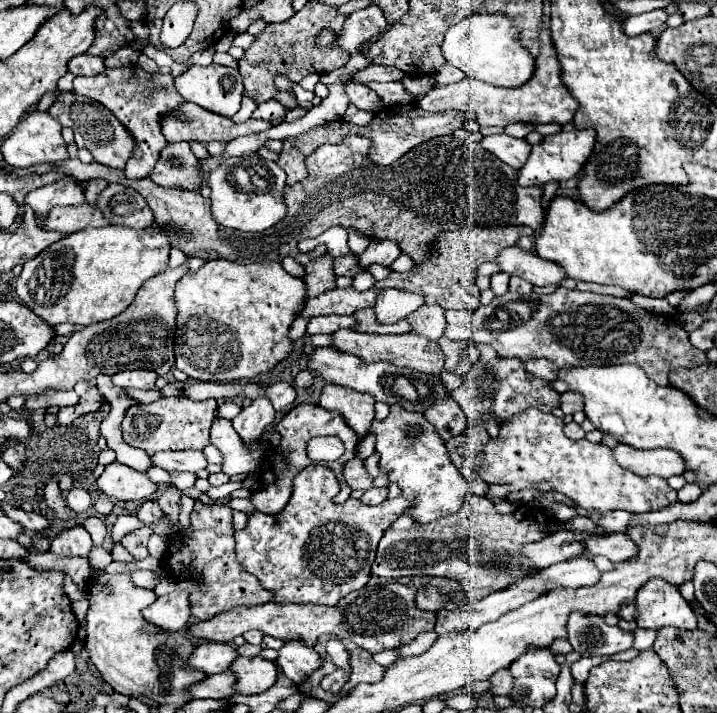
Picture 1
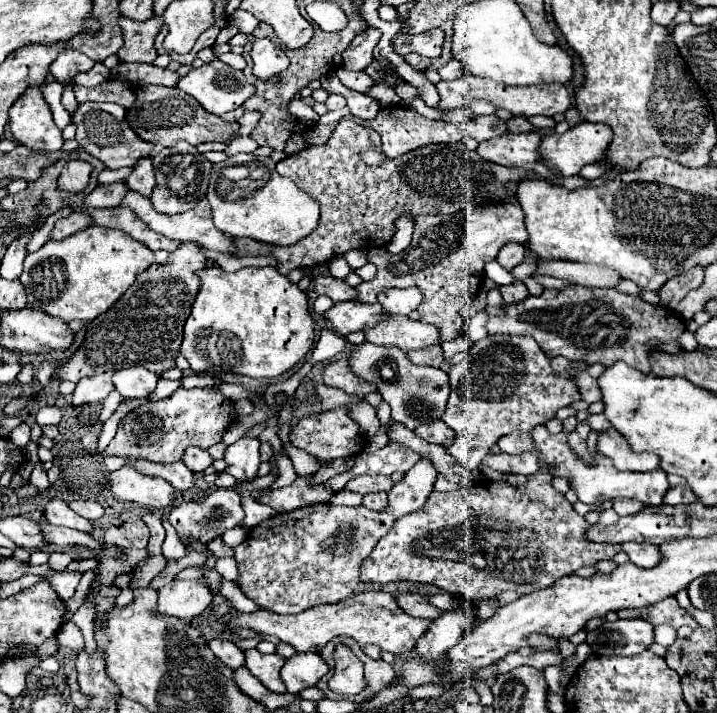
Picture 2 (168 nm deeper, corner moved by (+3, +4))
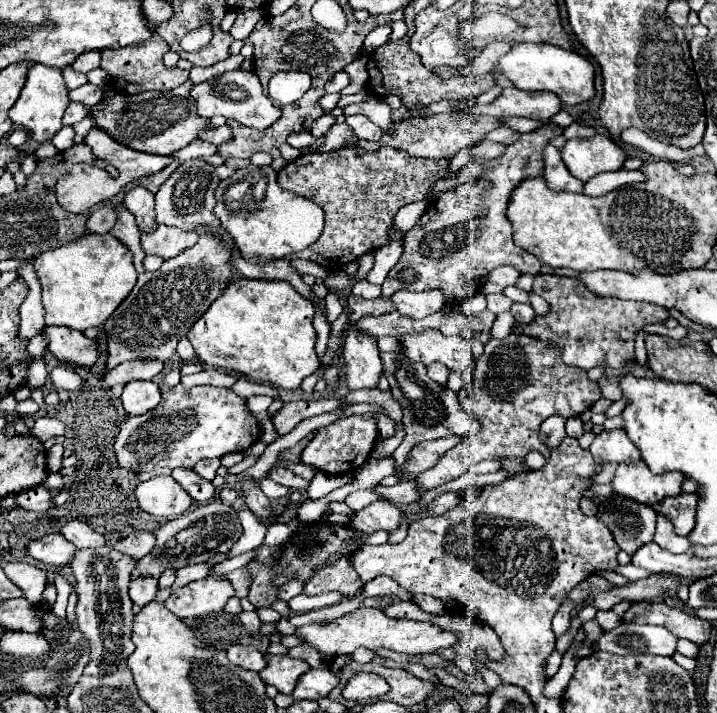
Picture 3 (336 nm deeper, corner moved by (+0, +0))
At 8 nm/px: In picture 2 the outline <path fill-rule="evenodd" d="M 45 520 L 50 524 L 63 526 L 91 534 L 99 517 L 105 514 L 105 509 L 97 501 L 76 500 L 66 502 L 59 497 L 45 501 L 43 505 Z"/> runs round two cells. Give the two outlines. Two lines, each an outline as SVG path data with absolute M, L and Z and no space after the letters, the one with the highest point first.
M56 496L45 501L43 511L46 518L45 520L53 525L79 530L87 534L91 534L95 526L95 523L92 521L84 519L81 515L78 515L78 513L72 511L71 508L68 507L68 502Z
M76 500L68 502L68 507L72 511L81 515L84 519L88 519L96 523L97 519L105 514L105 509L97 501L93 500Z

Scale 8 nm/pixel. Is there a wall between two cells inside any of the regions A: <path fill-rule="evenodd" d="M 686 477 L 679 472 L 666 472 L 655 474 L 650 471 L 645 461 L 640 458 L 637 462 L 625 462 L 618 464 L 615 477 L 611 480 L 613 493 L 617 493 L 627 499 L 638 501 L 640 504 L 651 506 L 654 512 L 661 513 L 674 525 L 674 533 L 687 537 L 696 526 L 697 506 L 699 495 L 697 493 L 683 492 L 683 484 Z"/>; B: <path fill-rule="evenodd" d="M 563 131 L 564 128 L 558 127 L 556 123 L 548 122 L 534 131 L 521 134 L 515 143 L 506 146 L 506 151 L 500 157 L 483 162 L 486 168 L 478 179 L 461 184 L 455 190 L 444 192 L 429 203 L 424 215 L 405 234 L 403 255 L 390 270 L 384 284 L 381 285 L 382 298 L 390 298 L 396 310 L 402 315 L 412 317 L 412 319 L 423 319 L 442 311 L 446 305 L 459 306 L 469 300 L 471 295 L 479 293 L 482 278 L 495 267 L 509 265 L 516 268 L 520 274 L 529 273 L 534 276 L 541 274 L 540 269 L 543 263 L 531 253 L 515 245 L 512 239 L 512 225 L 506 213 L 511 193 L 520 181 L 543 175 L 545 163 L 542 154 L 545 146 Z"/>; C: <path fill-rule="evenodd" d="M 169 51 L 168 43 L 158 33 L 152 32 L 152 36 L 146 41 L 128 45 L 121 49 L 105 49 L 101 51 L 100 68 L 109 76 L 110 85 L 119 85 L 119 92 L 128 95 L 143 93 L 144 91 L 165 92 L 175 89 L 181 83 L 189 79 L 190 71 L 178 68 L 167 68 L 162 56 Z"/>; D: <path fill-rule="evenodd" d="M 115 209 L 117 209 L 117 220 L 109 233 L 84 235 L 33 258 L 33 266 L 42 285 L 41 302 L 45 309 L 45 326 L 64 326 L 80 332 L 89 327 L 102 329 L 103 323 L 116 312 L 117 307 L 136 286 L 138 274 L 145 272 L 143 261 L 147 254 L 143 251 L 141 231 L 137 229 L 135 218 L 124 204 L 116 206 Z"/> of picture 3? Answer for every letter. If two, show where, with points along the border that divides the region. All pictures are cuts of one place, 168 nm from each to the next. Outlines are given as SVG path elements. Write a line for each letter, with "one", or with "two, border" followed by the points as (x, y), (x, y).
A: two, border (683, 492), (664, 497), (651, 506)
B: two, border (389, 297), (402, 288), (409, 290), (438, 288), (448, 304)
C: one
D: two, border (109, 231), (132, 253), (132, 264), (137, 274)

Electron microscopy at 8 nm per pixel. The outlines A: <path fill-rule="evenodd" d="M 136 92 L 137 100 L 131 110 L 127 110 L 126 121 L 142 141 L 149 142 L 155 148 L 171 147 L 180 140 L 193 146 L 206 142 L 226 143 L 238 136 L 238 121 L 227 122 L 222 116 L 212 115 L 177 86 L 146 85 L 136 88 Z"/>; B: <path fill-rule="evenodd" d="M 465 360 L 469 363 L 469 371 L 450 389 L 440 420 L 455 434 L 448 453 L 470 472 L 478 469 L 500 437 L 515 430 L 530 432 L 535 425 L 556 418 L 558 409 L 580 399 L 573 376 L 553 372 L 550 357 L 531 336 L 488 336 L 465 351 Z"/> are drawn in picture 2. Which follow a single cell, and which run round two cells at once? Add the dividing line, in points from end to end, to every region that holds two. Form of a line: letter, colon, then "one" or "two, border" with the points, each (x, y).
A: one
B: one

